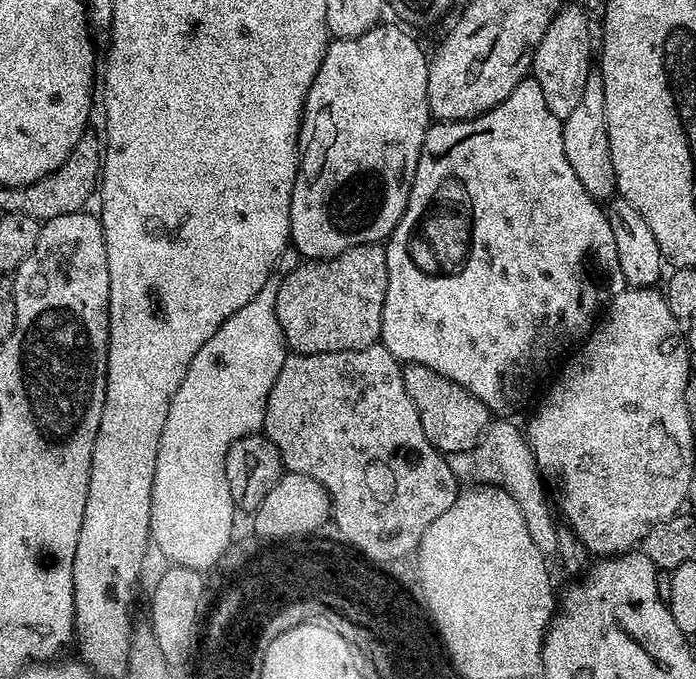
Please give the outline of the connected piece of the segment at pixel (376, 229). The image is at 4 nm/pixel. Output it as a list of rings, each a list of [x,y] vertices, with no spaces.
[[[381,22],[358,38],[333,39],[328,45],[326,54],[318,66],[318,74],[308,91],[308,97],[304,103],[304,119],[300,121],[300,166],[296,169],[294,194],[290,198],[290,230],[292,231],[290,244],[293,249],[297,248],[304,255],[301,257],[305,261],[329,260],[354,246],[380,244],[387,241],[406,210],[406,202],[410,198],[410,186],[414,182],[414,170],[418,170],[418,154],[422,154],[422,142],[430,127],[430,113],[426,98],[429,57],[426,52],[424,56],[419,42],[411,36],[413,35],[411,31],[395,23],[392,24]]]

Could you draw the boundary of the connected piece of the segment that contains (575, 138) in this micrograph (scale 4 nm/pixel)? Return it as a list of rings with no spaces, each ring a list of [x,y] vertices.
[[[593,70],[588,75],[586,90],[582,90],[582,98],[574,111],[562,121],[562,146],[566,146],[566,159],[570,162],[578,182],[586,186],[586,194],[590,194],[597,202],[607,202],[617,195],[614,178],[614,162],[610,158],[610,142],[606,130],[606,94],[604,78],[599,71]]]

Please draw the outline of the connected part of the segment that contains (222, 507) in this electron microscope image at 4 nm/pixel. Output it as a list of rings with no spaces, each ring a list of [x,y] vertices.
[[[279,275],[269,276],[266,286],[262,286],[262,290],[258,290],[258,294],[254,294],[254,298],[250,302],[246,302],[246,306],[242,306],[242,310],[238,310],[238,314],[230,314],[230,318],[226,318],[226,322],[222,322],[222,326],[218,326],[214,338],[210,338],[210,342],[206,342],[202,346],[202,350],[198,350],[198,354],[194,354],[194,362],[190,362],[190,366],[186,370],[186,378],[182,378],[182,386],[178,386],[178,390],[170,402],[166,426],[162,430],[162,438],[158,446],[158,462],[154,470],[151,543],[155,547],[157,544],[160,547],[161,554],[173,565],[188,568],[198,567],[205,570],[215,569],[215,564],[223,558],[224,551],[227,550],[228,543],[232,540],[232,523],[235,522],[236,516],[238,517],[238,509],[236,503],[232,501],[230,482],[226,482],[226,454],[230,450],[230,446],[234,446],[234,442],[238,442],[244,436],[255,436],[263,429],[266,398],[270,398],[270,390],[274,386],[274,378],[278,378],[278,370],[282,370],[282,362],[290,355],[290,349],[284,343],[282,326],[278,322],[278,310],[276,309],[280,281],[281,277]]]

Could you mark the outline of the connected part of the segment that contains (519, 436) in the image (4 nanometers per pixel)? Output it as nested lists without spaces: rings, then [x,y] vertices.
[[[506,420],[495,421],[489,425],[476,446],[468,451],[451,453],[447,461],[451,472],[461,483],[506,490],[522,510],[523,517],[526,518],[526,528],[534,541],[534,546],[537,546],[539,552],[546,558],[557,557],[558,524],[552,518],[536,456],[521,429],[519,431],[512,422]]]

